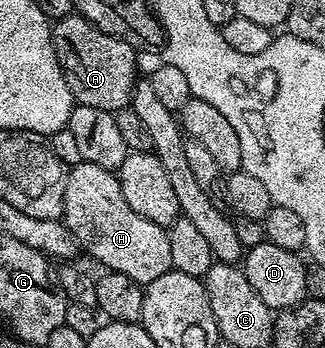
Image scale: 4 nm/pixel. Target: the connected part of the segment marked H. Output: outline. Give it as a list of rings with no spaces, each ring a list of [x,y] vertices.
[[[92,164],[74,165],[67,173],[61,219],[76,245],[82,251],[84,248],[97,263],[104,264],[104,269],[126,274],[133,282],[144,286],[151,284],[153,278],[161,278],[161,274],[172,271],[167,228],[129,210],[129,202],[125,202],[125,194],[121,194],[115,172]]]

